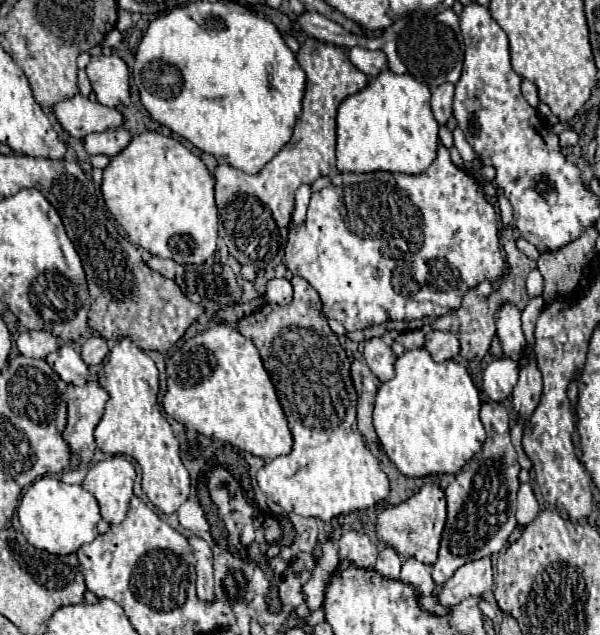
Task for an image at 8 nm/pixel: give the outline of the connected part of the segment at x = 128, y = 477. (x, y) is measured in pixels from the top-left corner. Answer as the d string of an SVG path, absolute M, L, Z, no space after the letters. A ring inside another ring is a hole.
M109 456L91 466L83 480L83 488L91 492L101 508L101 518L109 524L119 524L133 496L135 468L125 456Z

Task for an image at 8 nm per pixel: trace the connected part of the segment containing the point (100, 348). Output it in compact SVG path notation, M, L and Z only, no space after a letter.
M91 336L83 346L81 346L81 358L91 366L91 364L101 364L105 356L109 354L109 346L101 336Z

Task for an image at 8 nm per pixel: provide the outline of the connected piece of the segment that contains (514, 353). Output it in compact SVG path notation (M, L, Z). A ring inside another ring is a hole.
M505 304L497 312L497 338L501 342L503 354L515 362L525 350L525 336L521 330L521 312L513 304Z

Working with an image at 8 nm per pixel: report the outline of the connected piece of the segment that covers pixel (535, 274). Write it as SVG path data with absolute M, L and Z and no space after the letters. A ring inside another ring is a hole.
M535 269L531 271L526 278L526 290L531 298L535 298L535 296L541 296L543 294L544 284L543 277L538 271Z

